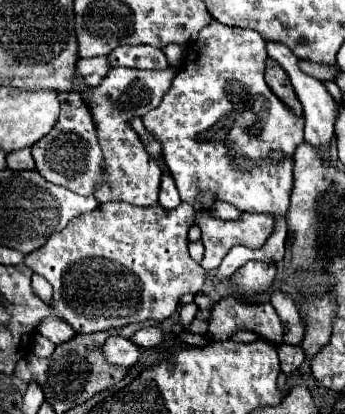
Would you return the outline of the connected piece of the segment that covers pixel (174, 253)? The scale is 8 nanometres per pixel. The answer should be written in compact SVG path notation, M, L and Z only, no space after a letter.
M106 202L96 210L74 218L62 234L54 234L48 242L28 254L24 264L44 276L54 286L52 310L66 320L78 334L122 328L134 322L170 318L184 294L198 294L206 280L206 270L188 256L188 228L196 218L192 204L182 202L176 210L162 210L160 204L140 208L126 202Z

